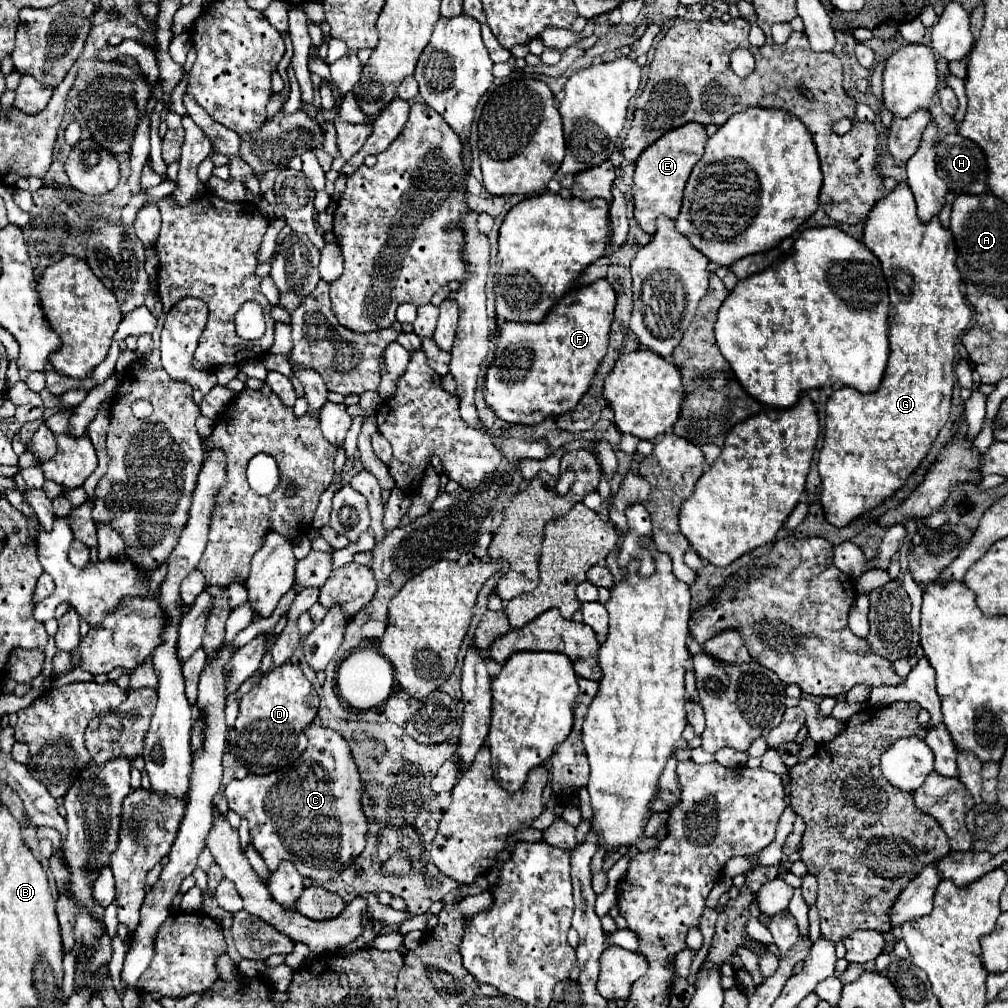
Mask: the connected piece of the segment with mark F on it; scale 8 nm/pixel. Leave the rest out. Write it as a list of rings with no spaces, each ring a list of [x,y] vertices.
[[[598,279],[590,285],[576,287],[568,291],[558,305],[544,317],[540,323],[518,323],[504,321],[498,333],[498,347],[494,353],[494,361],[486,373],[484,399],[488,407],[506,423],[524,423],[534,425],[546,417],[558,417],[566,411],[572,411],[578,401],[588,391],[594,373],[606,355],[608,349],[608,333],[614,319],[616,307],[616,291],[606,279]]]

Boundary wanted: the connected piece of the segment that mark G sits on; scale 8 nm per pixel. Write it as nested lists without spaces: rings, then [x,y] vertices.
[[[900,181],[892,193],[874,205],[864,225],[864,245],[880,259],[890,293],[890,359],[878,391],[862,395],[854,387],[836,389],[826,401],[826,435],[820,449],[822,507],[826,519],[844,527],[862,513],[874,509],[884,497],[890,497],[904,485],[908,475],[926,457],[932,441],[950,419],[954,387],[954,343],[968,329],[972,311],[960,291],[960,273],[956,267],[956,245],[950,229],[942,227],[940,217],[928,223],[918,221],[914,195],[908,181]]]

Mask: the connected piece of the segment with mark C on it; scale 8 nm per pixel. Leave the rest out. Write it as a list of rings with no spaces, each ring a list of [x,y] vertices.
[[[316,721],[306,727],[308,747],[298,757],[298,761],[284,773],[274,771],[268,775],[250,773],[244,779],[232,779],[224,795],[228,797],[230,809],[234,809],[240,817],[248,819],[250,837],[268,869],[276,869],[280,861],[288,859],[296,865],[302,877],[310,877],[314,881],[328,881],[338,877],[338,873],[348,867],[366,845],[366,817],[360,809],[360,773],[350,753],[348,741],[338,735],[338,731],[328,729]]]

